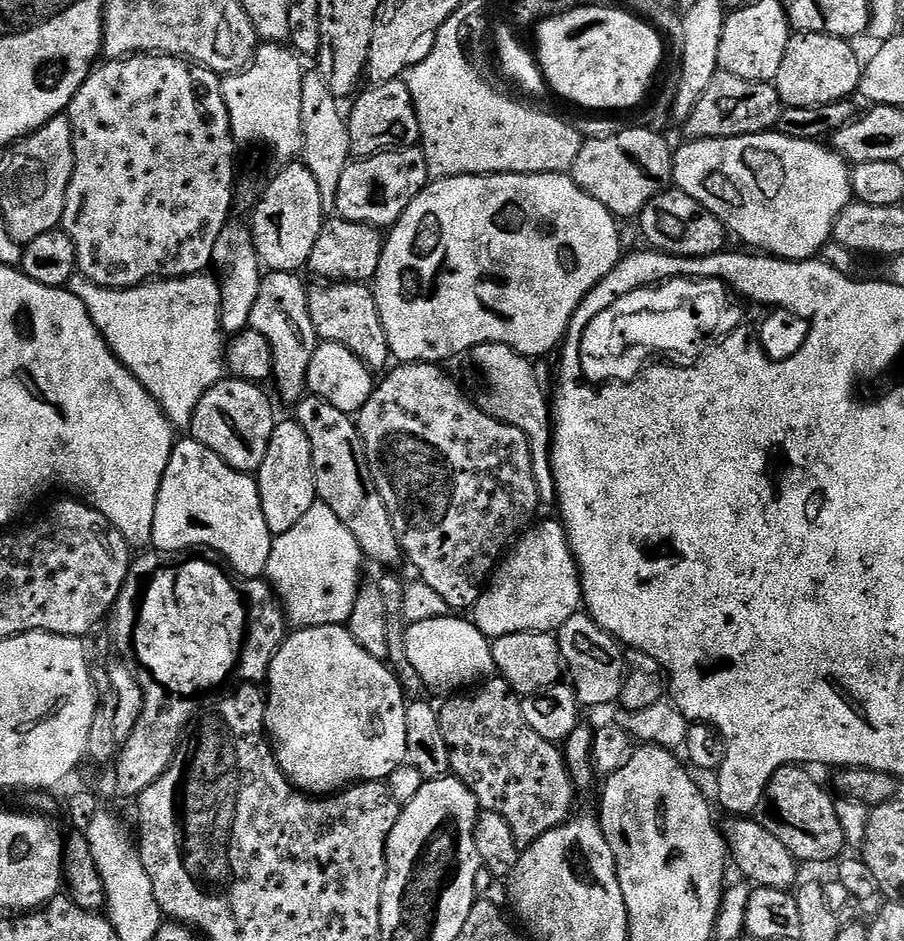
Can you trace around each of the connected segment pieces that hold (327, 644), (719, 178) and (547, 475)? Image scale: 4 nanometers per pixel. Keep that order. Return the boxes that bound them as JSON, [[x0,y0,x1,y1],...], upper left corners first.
[[264,624,408,794],[670,130,853,260],[480,344,556,505]]

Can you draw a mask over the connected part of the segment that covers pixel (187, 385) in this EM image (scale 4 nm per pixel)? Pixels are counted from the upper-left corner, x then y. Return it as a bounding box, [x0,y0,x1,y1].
[70,274,226,429]

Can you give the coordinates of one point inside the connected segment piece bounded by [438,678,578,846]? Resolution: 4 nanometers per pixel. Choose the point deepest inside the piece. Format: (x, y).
(511, 770)

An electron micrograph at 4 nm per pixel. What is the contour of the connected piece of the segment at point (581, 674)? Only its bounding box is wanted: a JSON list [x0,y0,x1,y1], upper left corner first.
[558,611,626,709]

